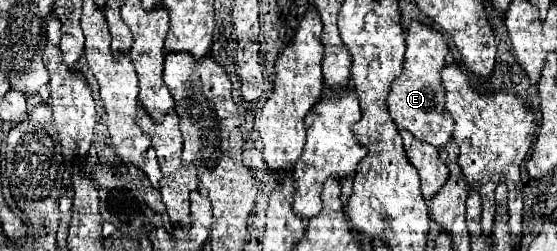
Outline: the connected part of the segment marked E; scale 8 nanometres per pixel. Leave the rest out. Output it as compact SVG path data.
M414 21L406 31L406 55L402 65L402 75L394 79L392 91L388 95L388 109L398 129L410 131L416 139L426 141L434 147L442 147L452 139L454 119L444 107L444 85L440 71L446 65L448 45L436 29Z

